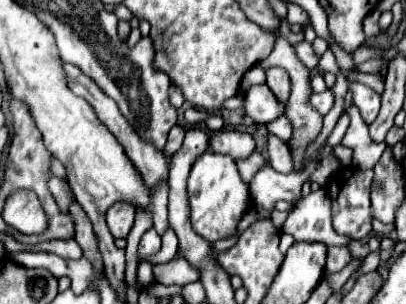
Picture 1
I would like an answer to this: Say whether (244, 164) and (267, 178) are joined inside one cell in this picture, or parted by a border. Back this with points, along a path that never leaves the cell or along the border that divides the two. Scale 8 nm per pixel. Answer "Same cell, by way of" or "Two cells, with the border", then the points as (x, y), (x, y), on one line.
Two cells, with the border (249, 186), (250, 181), (252, 181), (252, 179), (256, 176), (256, 173), (259, 172), (259, 170), (268, 163)

